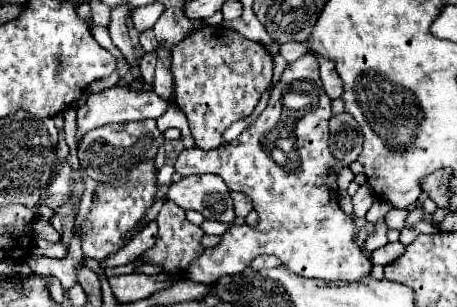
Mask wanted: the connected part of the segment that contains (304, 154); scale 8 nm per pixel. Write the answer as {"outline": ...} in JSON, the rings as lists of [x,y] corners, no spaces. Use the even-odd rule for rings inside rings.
{"outline":[[[304,54],[296,62],[288,64],[280,82],[272,88],[270,92],[270,102],[268,108],[258,116],[258,120],[248,126],[236,140],[222,144],[218,150],[198,150],[198,148],[188,148],[184,150],[178,160],[176,160],[176,172],[180,176],[190,176],[190,174],[218,174],[226,186],[234,192],[244,192],[246,196],[252,198],[254,210],[258,212],[258,224],[254,228],[242,224],[242,226],[232,226],[224,236],[222,242],[216,248],[204,250],[202,258],[194,262],[188,270],[188,278],[196,282],[206,282],[212,284],[220,280],[222,276],[228,274],[240,274],[256,256],[260,254],[274,254],[282,260],[282,264],[292,270],[294,274],[308,276],[308,278],[324,278],[324,280],[358,280],[370,274],[372,262],[370,258],[360,250],[356,244],[356,222],[352,216],[346,216],[342,208],[338,206],[338,172],[348,168],[342,160],[334,158],[334,154],[328,148],[328,120],[332,116],[330,108],[330,98],[324,94],[324,86],[320,82],[320,72],[318,72],[318,62],[312,54]],[[288,100],[300,100],[300,118],[292,118],[288,112]],[[280,130],[292,132],[292,152],[278,154],[274,152],[272,140],[280,138]]]}

